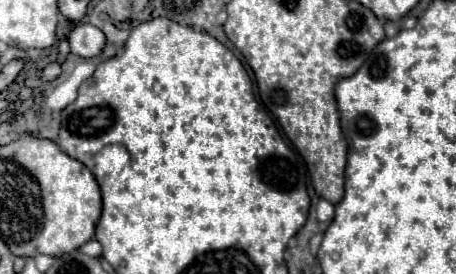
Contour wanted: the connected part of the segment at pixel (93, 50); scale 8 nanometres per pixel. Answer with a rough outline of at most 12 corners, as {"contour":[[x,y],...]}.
{"contour":[[79,22],[67,36],[71,52],[93,58],[103,50],[105,34]]}

